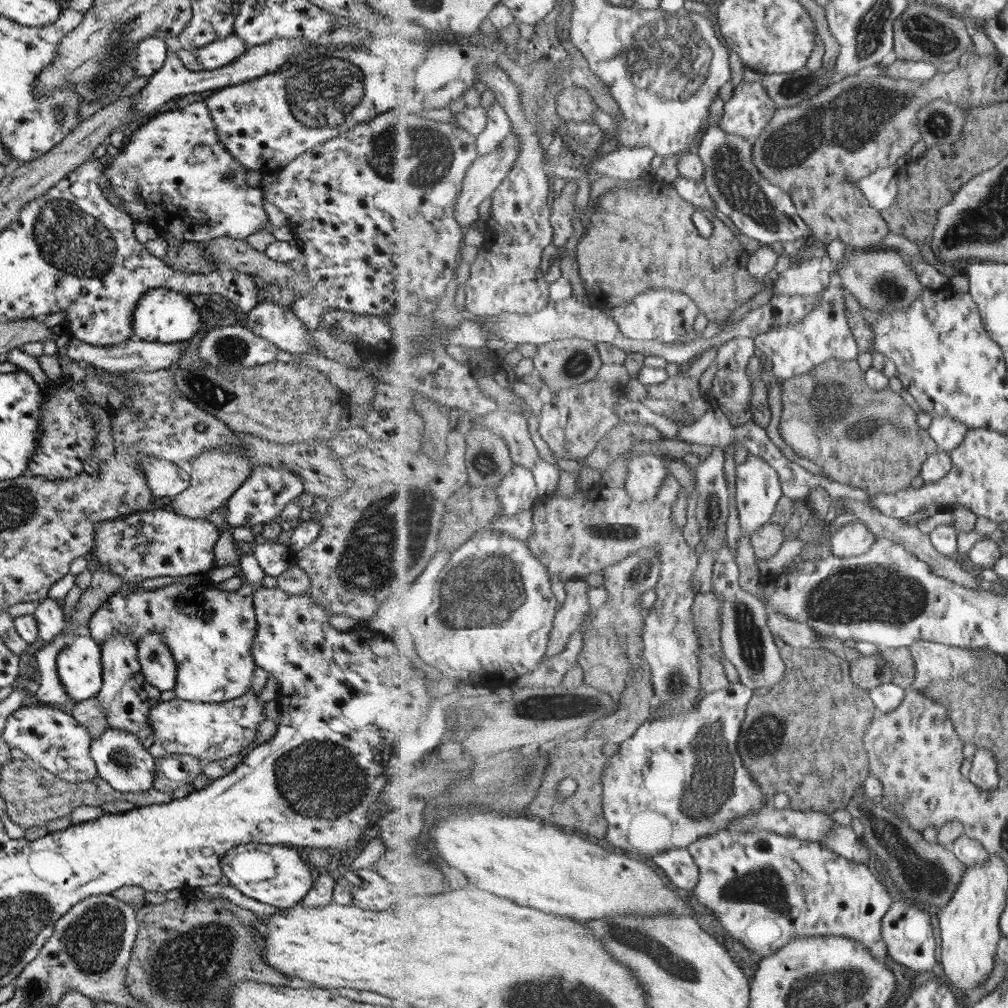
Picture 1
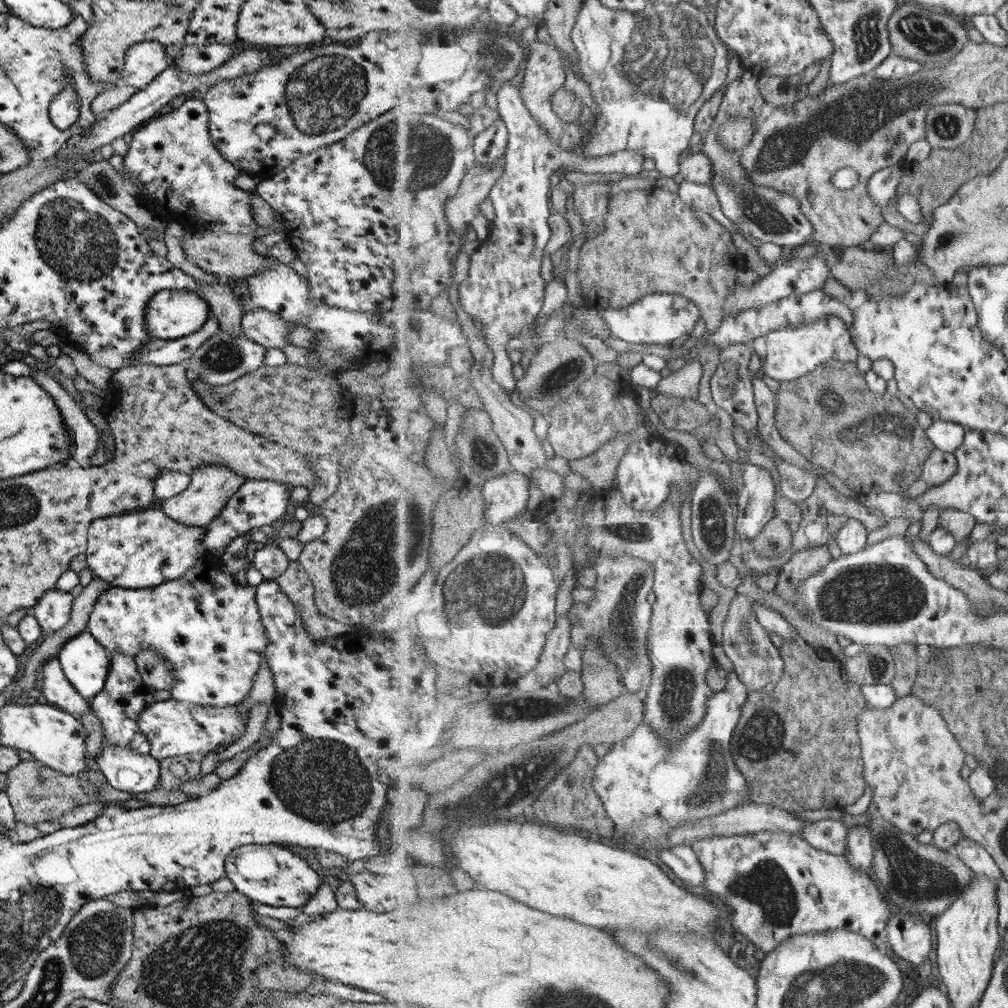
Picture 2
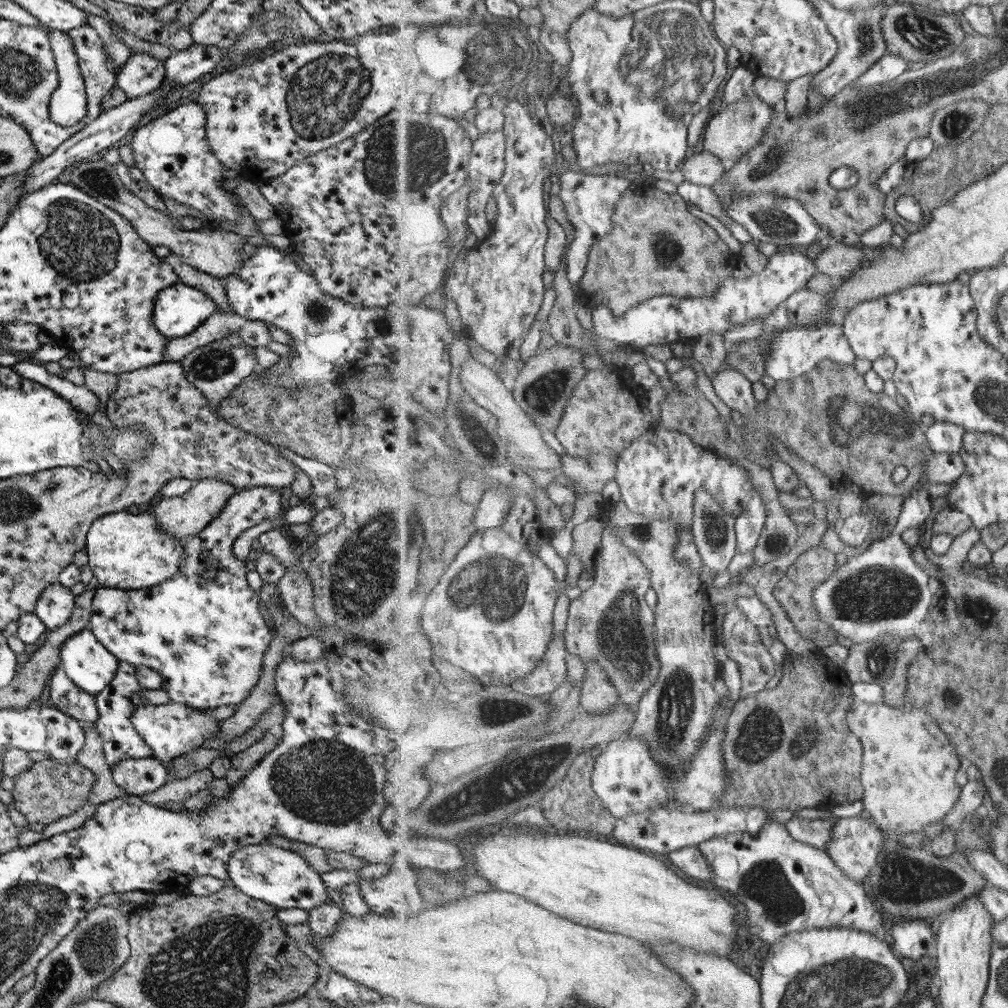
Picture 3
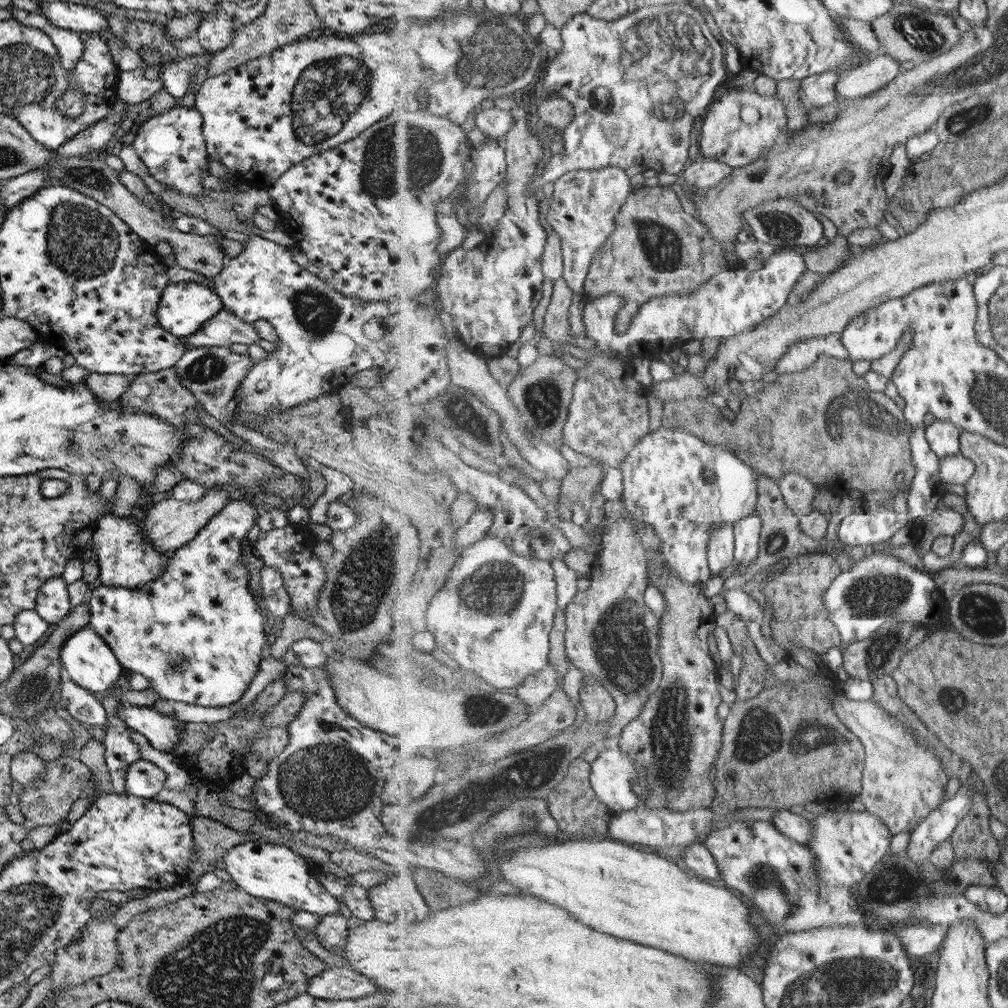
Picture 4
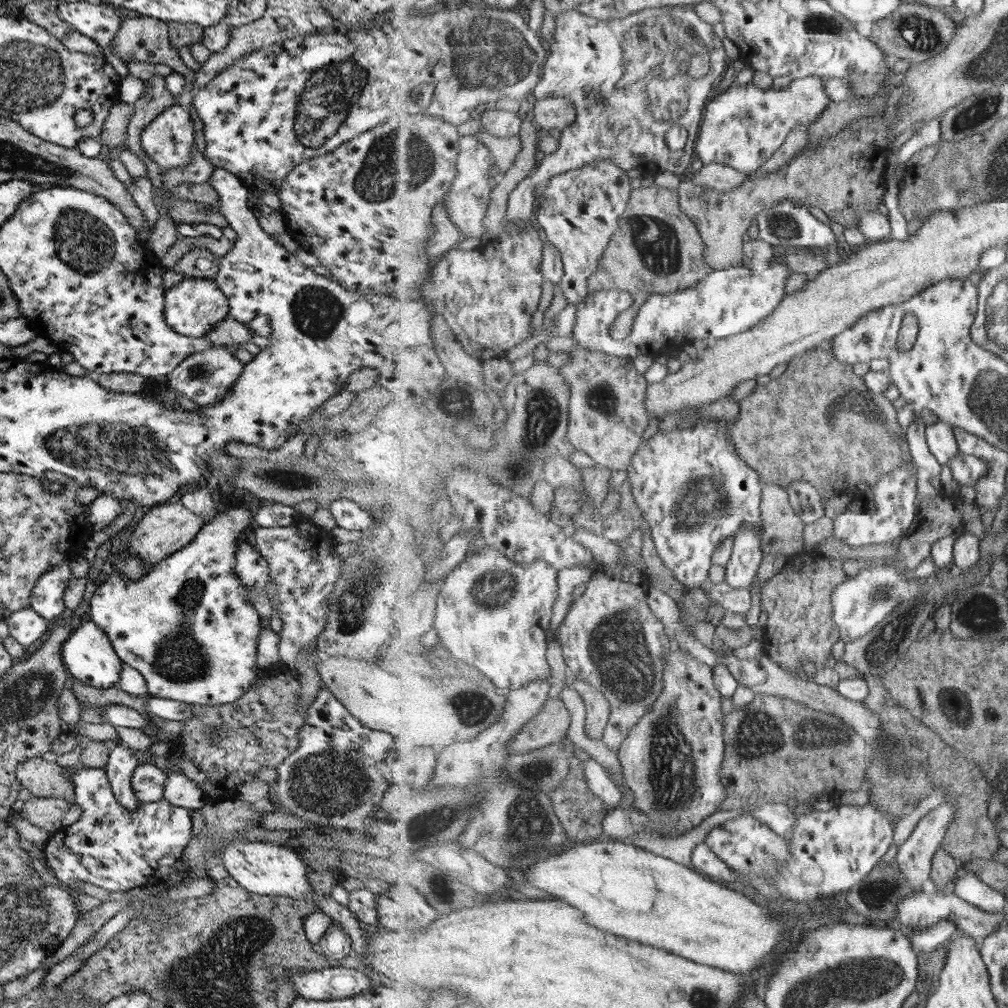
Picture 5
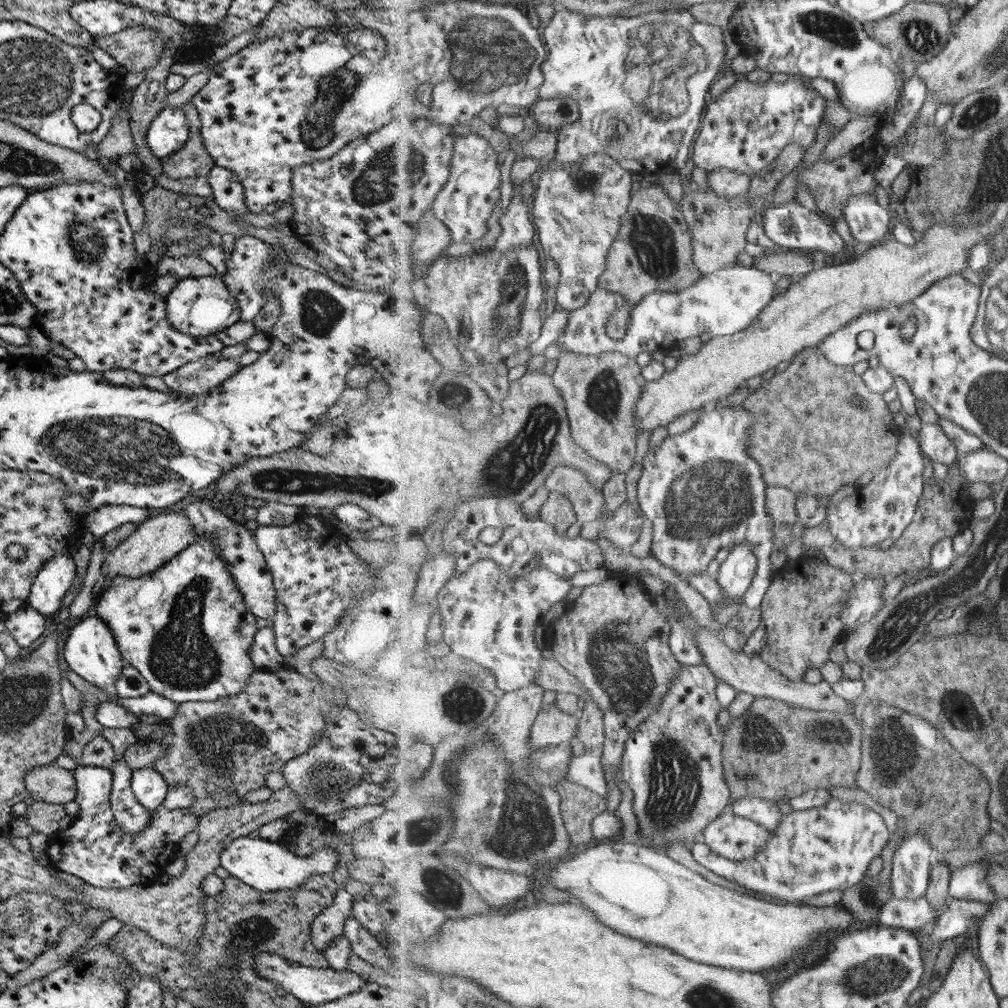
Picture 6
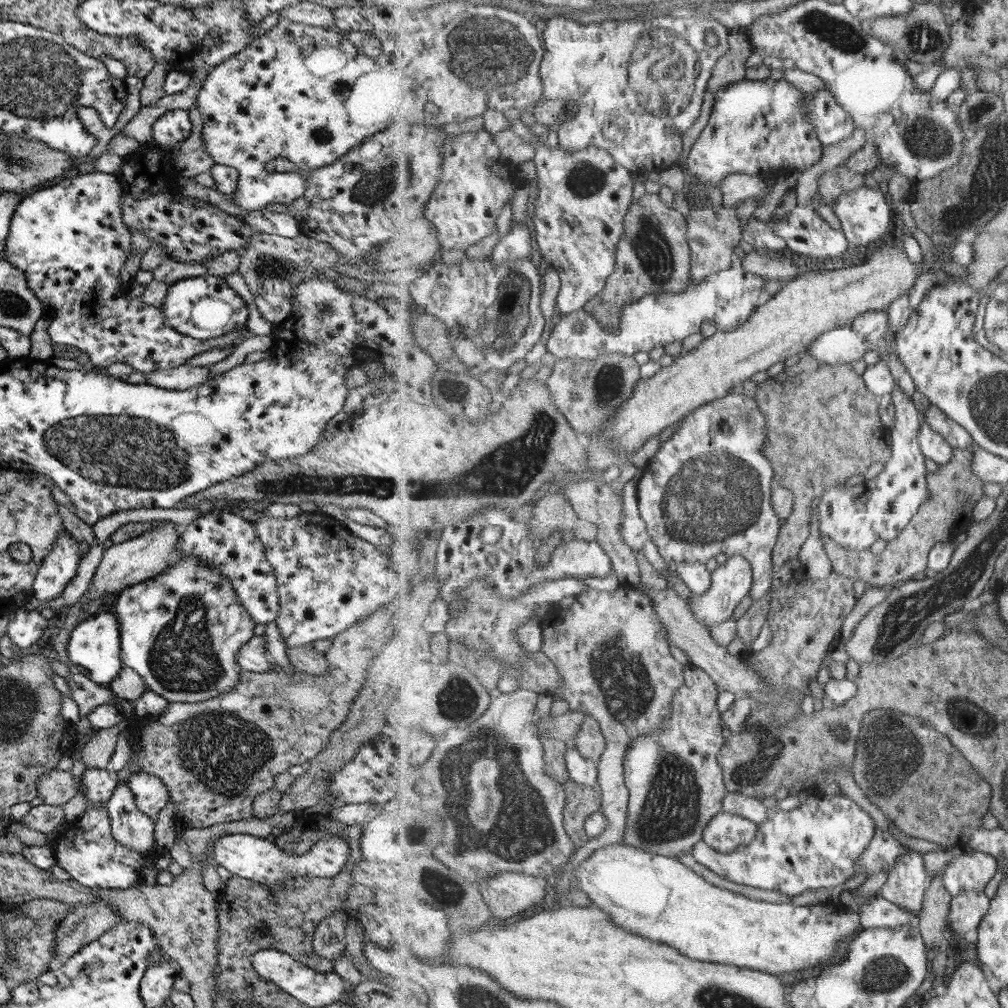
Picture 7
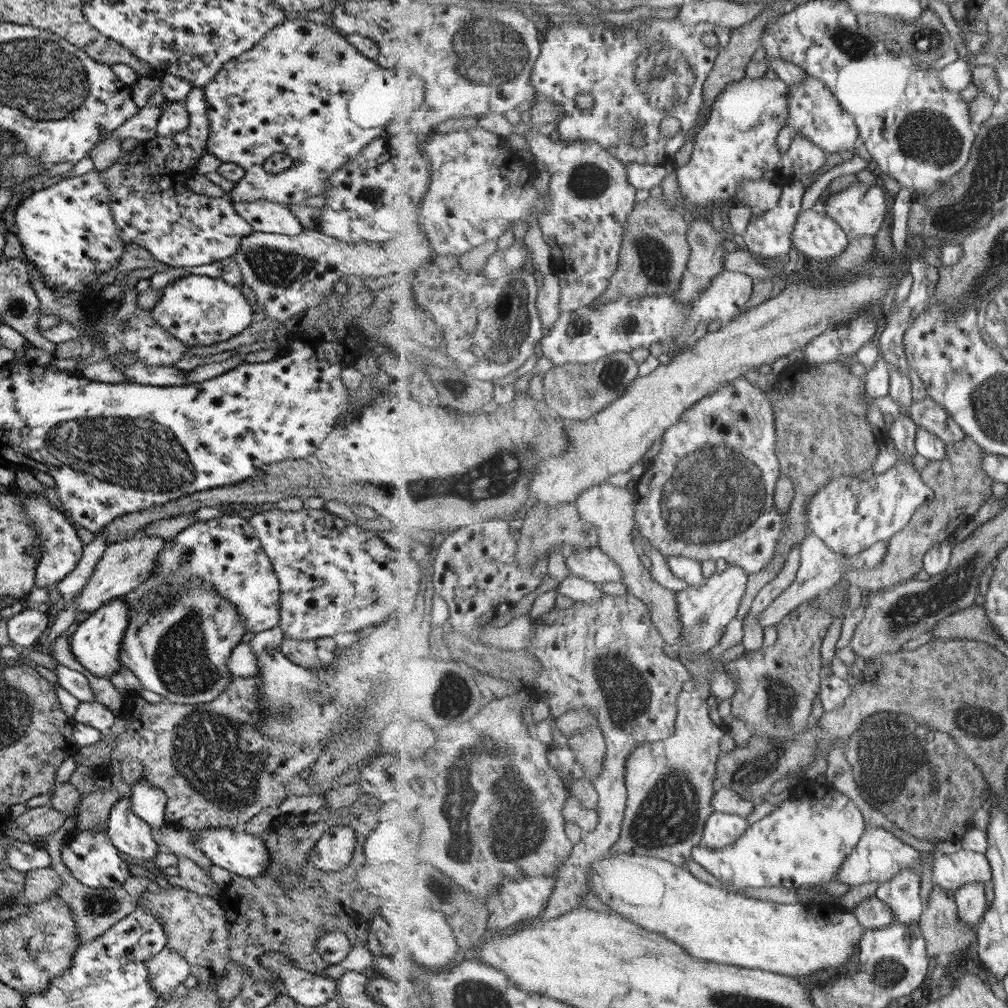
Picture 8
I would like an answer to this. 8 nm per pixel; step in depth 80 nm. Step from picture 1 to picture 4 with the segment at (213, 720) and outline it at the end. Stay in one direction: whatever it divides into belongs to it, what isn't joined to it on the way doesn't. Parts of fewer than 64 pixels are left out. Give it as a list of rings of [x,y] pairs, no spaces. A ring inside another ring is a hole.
[[[121,704],[118,717],[128,729],[145,736],[151,748],[164,753],[170,753],[175,748],[186,724],[178,718],[157,712],[151,706]]]

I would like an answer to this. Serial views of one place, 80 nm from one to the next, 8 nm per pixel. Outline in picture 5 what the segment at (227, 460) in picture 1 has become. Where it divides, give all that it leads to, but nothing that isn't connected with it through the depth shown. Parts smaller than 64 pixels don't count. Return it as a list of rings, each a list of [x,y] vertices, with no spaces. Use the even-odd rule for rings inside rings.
[[[179,501],[171,502],[171,504],[155,504],[152,508],[146,509],[137,524],[130,526],[131,535],[126,543],[125,550],[130,555],[139,557],[153,568],[154,564],[161,562],[172,552],[189,544],[203,525],[204,520],[199,515],[186,509]]]

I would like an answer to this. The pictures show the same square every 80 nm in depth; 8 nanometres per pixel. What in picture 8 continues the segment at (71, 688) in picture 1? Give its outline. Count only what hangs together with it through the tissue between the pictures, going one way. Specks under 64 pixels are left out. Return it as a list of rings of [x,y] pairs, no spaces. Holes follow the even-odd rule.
[[[111,600],[111,602],[101,605],[99,609],[91,612],[91,615],[86,619],[71,628],[68,639],[70,652],[74,659],[93,676],[109,678],[120,668],[118,650],[128,623],[128,612],[127,602]]]

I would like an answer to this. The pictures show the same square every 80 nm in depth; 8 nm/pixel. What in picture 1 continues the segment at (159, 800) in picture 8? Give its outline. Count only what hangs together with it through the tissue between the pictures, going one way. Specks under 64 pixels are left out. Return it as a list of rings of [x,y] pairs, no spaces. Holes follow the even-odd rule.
[[[106,727],[99,736],[96,736],[96,739],[90,739],[88,753],[96,766],[97,776],[102,778],[113,791],[134,793],[144,792],[151,788],[156,773],[154,758],[130,732]]]

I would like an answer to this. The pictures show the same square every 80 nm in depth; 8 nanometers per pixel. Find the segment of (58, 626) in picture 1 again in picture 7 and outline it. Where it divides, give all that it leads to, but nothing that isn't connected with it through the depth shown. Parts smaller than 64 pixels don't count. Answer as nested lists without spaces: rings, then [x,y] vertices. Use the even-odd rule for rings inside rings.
[[[65,529],[39,565],[31,585],[31,603],[51,601],[61,595],[66,583],[76,573],[79,543]]]

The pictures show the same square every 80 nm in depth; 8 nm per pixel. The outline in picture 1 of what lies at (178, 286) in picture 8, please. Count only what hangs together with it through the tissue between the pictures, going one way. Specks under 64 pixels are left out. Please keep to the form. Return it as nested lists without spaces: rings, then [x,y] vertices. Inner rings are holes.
[[[165,287],[146,290],[133,307],[133,316],[131,316],[132,339],[160,344],[189,340],[199,333],[199,328],[201,328],[203,310],[199,304],[194,297]]]

